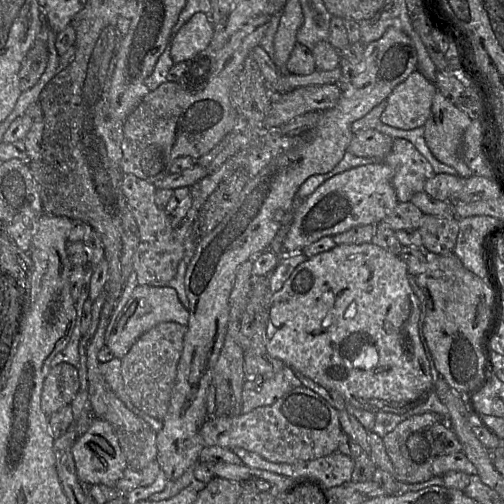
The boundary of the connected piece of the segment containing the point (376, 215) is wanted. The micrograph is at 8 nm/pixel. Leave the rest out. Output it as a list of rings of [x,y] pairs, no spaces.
[[[385,163],[361,165],[341,172],[321,184],[296,210],[284,240],[285,254],[302,249],[322,237],[333,237],[360,225],[380,223],[399,201],[392,185],[394,170]]]

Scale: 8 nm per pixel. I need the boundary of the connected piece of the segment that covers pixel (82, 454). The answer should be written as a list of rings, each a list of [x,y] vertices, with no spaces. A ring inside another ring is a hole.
[[[94,417],[88,429],[78,437],[72,447],[72,454],[77,476],[85,486],[102,484],[107,487],[116,487],[118,480],[128,467],[112,425],[98,417]]]

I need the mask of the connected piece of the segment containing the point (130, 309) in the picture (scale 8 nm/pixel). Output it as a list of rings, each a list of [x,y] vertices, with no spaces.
[[[138,285],[127,304],[117,317],[116,325],[105,341],[114,357],[122,359],[136,340],[145,332],[161,322],[176,322],[187,325],[189,310],[183,306],[176,290],[169,286]]]

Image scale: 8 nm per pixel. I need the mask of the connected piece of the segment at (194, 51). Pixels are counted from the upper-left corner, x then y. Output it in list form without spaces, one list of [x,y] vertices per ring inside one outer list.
[[[204,13],[194,14],[171,38],[171,58],[174,62],[188,62],[204,51],[214,36],[211,17]]]

